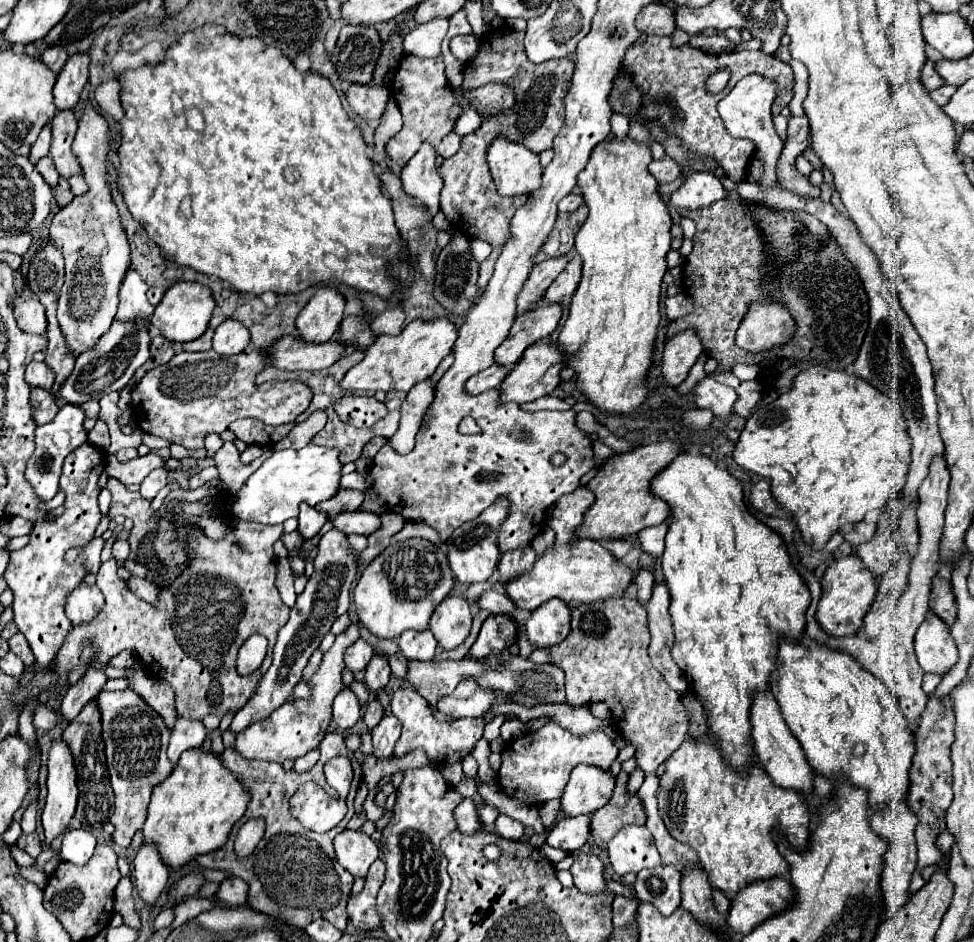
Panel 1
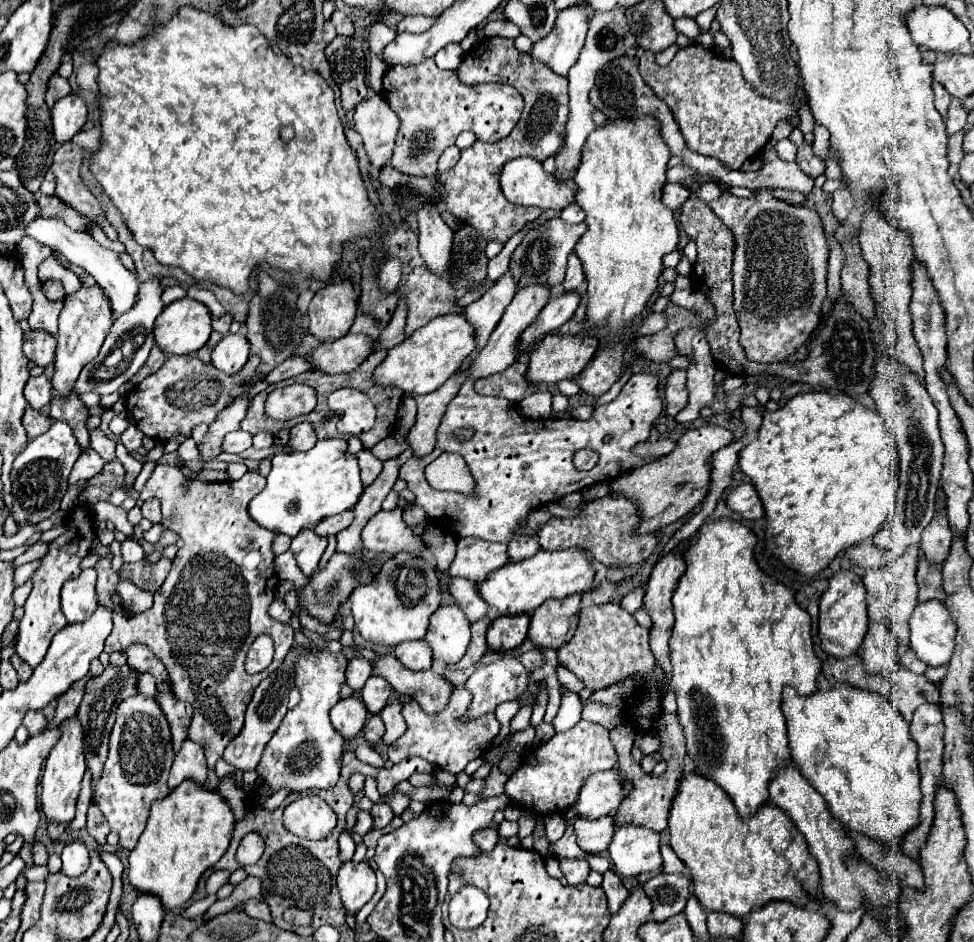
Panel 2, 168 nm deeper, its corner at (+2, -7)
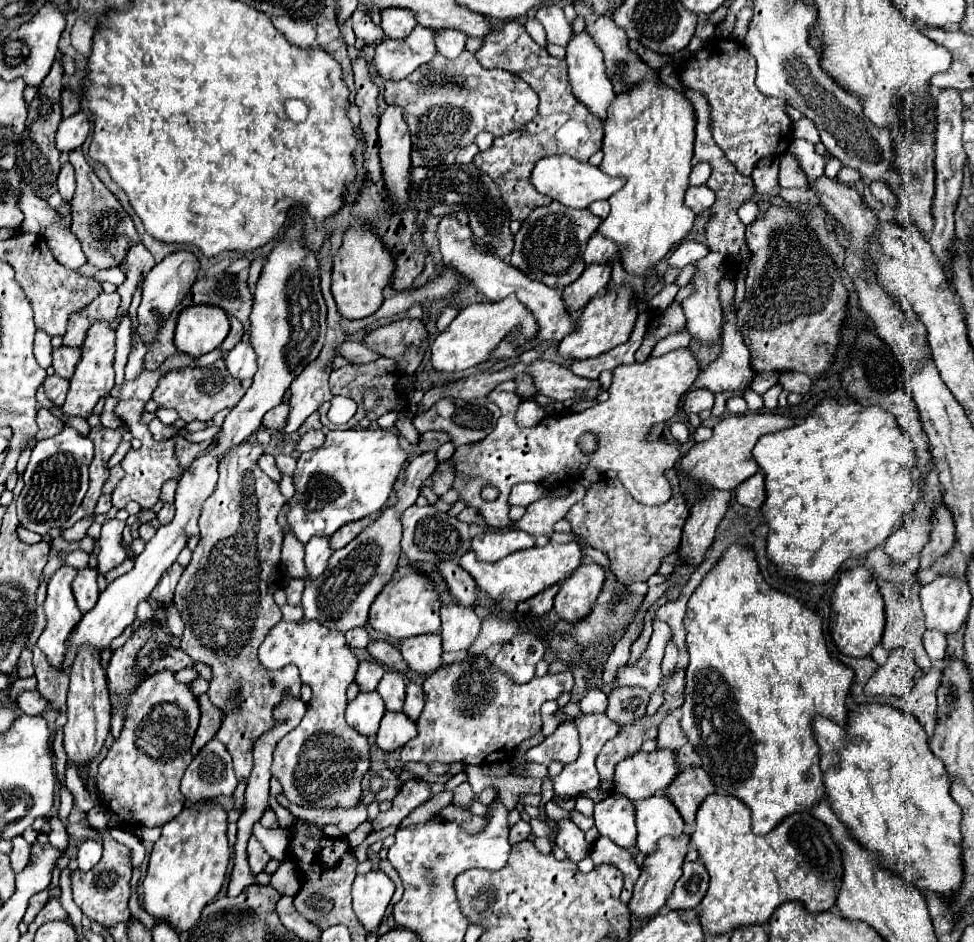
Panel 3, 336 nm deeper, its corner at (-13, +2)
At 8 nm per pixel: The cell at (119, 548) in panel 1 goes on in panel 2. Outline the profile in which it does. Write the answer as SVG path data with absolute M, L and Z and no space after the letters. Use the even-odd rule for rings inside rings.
M124 539L122 541L122 559L124 563L136 563L144 557L144 551L142 551L142 545L134 539Z

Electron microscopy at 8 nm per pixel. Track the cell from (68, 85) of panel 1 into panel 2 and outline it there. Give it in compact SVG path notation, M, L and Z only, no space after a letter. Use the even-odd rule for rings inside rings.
M66 95L62 97L52 109L52 131L56 143L70 141L86 123L86 103L80 95Z

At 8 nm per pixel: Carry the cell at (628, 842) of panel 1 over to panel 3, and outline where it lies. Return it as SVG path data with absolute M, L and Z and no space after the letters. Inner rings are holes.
M655 794L637 804L637 850L645 856L657 850L657 842L665 836L683 836L683 818L675 806L663 796Z

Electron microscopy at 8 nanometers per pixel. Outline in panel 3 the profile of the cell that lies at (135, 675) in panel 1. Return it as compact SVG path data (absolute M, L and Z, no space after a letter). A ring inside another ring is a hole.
M207 694L197 696L197 702L199 702L199 710L201 710L201 722L199 722L199 728L195 732L193 746L191 746L193 756L195 756L195 752L199 752L199 748L203 748L203 744L207 744L215 736L215 732L219 730L219 724L221 724L219 710L209 702Z

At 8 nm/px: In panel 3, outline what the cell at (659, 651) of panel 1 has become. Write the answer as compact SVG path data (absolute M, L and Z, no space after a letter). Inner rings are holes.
M721 490L703 492L703 500L699 500L691 508L691 516L683 526L681 546L677 550L679 558L687 566L699 566L705 558L705 552L711 548L715 530L725 516L727 502L731 494Z

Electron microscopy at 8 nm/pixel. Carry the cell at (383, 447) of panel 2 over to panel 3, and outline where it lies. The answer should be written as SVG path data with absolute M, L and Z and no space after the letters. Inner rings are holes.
M425 432L419 436L417 450L427 452L427 450L437 450L441 444L449 442L449 436L445 432Z

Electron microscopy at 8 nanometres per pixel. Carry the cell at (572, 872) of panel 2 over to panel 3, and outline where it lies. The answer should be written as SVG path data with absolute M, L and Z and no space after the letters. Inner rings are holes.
M559 820L557 828L559 834L555 844L561 846L573 862L581 862L585 856L589 856L589 844L585 842L583 832L571 820Z

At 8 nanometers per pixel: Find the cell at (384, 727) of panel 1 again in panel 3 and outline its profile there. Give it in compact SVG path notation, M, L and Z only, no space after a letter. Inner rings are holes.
M409 684L407 686L407 696L405 696L405 706L403 706L403 714L409 716L413 722L419 718L421 710L423 710L423 688L419 684Z

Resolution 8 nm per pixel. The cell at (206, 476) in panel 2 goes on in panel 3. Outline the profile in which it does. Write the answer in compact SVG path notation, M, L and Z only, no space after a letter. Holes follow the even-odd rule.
M263 454L257 464L259 464L259 468L261 468L263 472L267 472L271 478L275 478L275 482L281 480L281 472L279 472L279 468L275 466L275 460L273 460L271 454Z

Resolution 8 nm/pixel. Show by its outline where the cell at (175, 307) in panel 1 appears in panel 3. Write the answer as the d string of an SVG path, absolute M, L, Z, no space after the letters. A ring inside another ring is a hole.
M209 304L189 306L179 312L175 328L175 346L193 358L215 350L229 332L229 320L223 310Z

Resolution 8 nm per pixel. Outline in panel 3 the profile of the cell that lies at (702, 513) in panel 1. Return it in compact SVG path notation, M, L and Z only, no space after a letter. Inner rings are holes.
M729 544L717 564L707 572L699 588L693 592L693 596L687 602L687 616L685 616L685 632L687 632L687 648L689 648L689 666L687 666L687 678L685 678L685 702L681 706L681 730L689 738L689 744L695 748L695 752L701 758L701 768L711 776L717 792L721 794L733 794L739 800L743 800L753 814L753 832L755 834L767 834L779 820L785 816L807 810L811 804L823 798L825 786L821 780L821 770L819 770L819 748L813 740L811 732L811 718L815 714L823 714L837 724L845 724L845 698L849 694L849 686L853 682L853 670L841 664L837 658L833 658L827 650L823 628L821 628L821 618L817 612L809 610L799 598L783 594L779 590L773 590L765 578L759 572L755 552L749 546L741 544Z

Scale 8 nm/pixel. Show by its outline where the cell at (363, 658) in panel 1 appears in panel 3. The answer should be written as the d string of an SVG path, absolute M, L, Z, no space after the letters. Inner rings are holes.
M365 660L359 664L359 670L357 670L357 676L355 676L355 682L359 684L359 688L363 692L371 692L377 688L379 680L383 678L385 674L385 668L375 662L375 660Z

